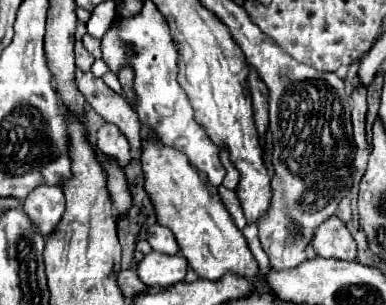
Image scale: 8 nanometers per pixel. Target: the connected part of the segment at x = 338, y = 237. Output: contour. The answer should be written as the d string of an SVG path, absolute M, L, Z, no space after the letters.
M335 216L327 218L321 226L317 226L313 236L313 250L323 258L337 258L337 260L357 258L357 244L351 232Z

